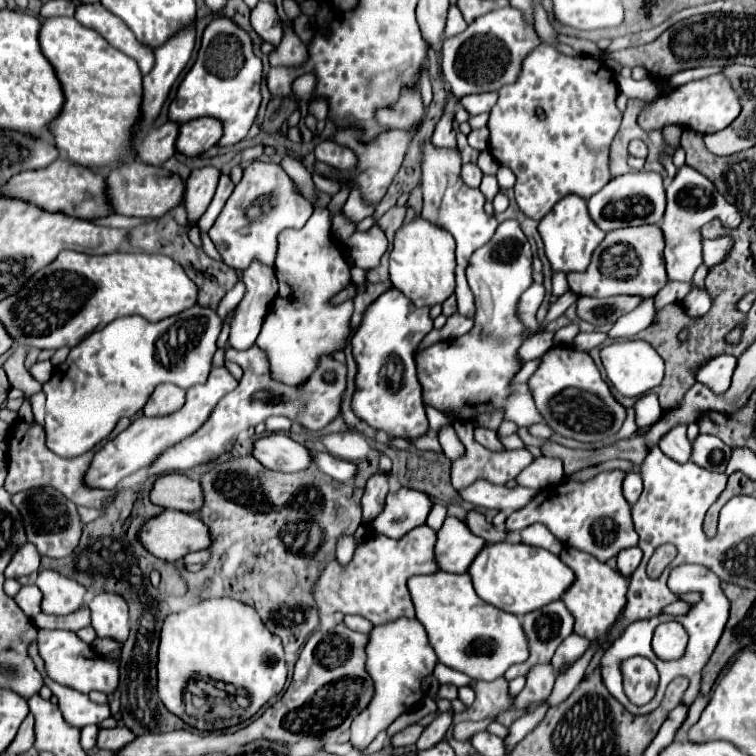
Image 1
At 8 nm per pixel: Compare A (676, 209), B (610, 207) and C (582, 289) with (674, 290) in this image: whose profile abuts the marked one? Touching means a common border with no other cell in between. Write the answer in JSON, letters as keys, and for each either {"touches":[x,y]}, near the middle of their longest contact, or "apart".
{"A":{"touches":[679,281]},"B":"apart","C":{"touches":[661,290]}}

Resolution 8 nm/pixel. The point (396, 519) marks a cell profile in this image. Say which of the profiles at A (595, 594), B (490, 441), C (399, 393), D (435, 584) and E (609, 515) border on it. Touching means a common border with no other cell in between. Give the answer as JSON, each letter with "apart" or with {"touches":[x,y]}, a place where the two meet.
{"A":"apart","B":"apart","C":"apart","D":"apart","E":"apart"}

